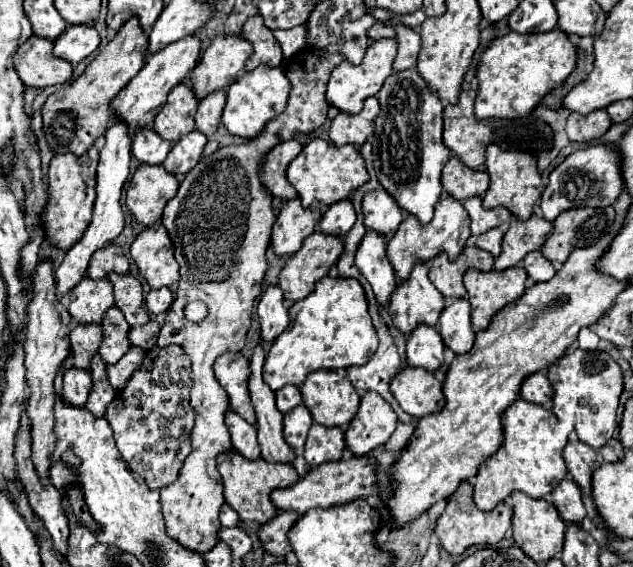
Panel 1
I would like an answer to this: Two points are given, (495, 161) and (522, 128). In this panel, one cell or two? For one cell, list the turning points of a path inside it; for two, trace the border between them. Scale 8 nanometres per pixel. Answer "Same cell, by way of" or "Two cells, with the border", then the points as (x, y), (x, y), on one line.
Two cells, with the border (485, 170), (486, 151), (491, 144), (499, 145), (505, 152), (518, 150), (536, 156)

